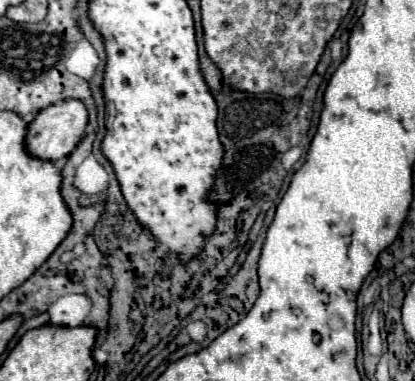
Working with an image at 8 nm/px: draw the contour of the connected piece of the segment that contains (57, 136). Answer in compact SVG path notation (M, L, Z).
M66 100L66 102L58 102L54 106L48 106L48 108L40 110L38 116L28 126L28 134L26 134L28 152L38 158L56 162L60 158L68 156L78 146L78 142L82 140L82 136L86 132L86 124L88 124L88 110L82 100Z

